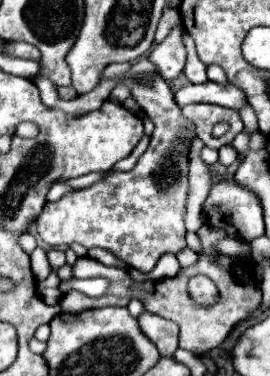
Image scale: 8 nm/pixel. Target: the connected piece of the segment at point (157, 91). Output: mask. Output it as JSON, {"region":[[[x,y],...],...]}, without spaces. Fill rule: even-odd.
{"region":[[[144,58],[134,62],[124,84],[132,90],[132,98],[136,98],[140,108],[154,120],[156,126],[148,150],[138,160],[138,174],[136,168],[130,172],[110,170],[108,174],[104,174],[102,180],[94,182],[92,186],[82,190],[72,190],[64,194],[60,200],[46,204],[36,222],[40,238],[50,246],[70,246],[72,242],[78,242],[86,248],[104,248],[110,250],[114,256],[118,256],[122,262],[126,262],[126,266],[136,268],[140,272],[150,272],[162,254],[166,252],[176,254],[186,248],[184,212],[188,198],[188,152],[190,152],[190,142],[196,138],[196,128],[192,128],[192,122],[182,116],[182,110],[174,100],[174,92],[170,90],[168,82],[160,78],[150,60]]]}

